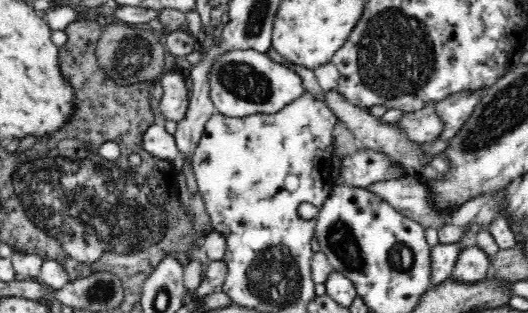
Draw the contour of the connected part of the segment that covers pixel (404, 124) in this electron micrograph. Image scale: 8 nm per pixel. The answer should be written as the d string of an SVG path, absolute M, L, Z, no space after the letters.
M418 110L412 113L405 113L393 125L397 125L401 129L401 133L405 133L411 141L435 142L441 132L443 132L443 121L435 115L435 112L423 112Z

